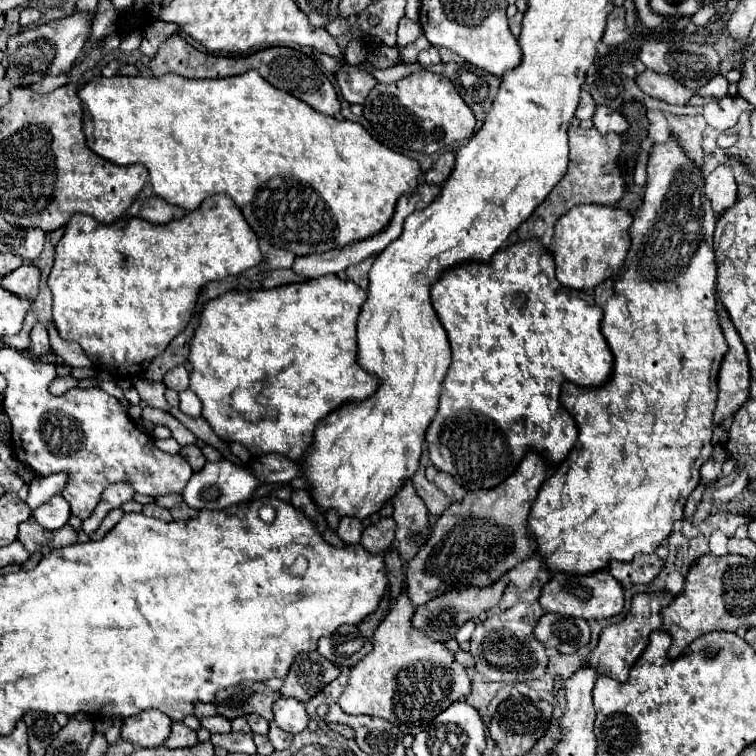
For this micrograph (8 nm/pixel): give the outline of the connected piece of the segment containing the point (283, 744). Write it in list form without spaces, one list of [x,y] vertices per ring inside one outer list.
[[[271,721],[271,729],[269,729],[269,741],[273,743],[273,747],[277,749],[277,751],[283,751],[283,749],[287,749],[289,745],[291,745],[291,739],[293,739],[293,735],[291,733],[287,733],[287,731],[281,731],[273,721]]]

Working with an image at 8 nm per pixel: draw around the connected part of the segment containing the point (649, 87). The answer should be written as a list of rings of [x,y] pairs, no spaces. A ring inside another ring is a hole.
[[[651,69],[645,73],[637,75],[637,85],[651,97],[661,99],[665,103],[675,103],[675,105],[687,105],[689,99],[693,97],[693,91],[683,87],[679,81],[671,79],[671,75],[661,75]]]

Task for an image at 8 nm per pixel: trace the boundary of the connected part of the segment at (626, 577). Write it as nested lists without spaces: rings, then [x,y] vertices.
[[[655,553],[653,555],[635,555],[631,563],[621,563],[621,561],[611,561],[609,571],[617,581],[625,583],[651,583],[659,571],[665,567],[665,561],[659,559]]]

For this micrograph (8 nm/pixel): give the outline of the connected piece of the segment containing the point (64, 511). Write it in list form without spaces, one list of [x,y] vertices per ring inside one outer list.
[[[55,495],[47,503],[37,507],[33,511],[33,517],[43,529],[55,531],[55,529],[61,529],[69,521],[71,509],[69,509],[69,503],[61,495]]]

